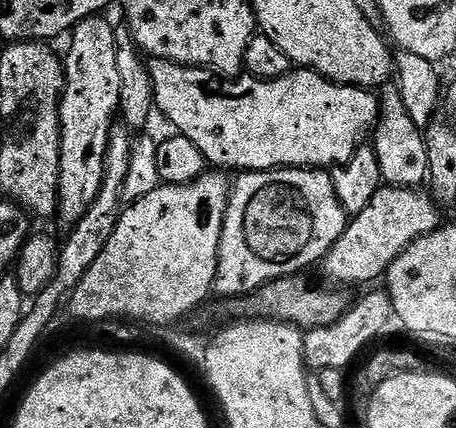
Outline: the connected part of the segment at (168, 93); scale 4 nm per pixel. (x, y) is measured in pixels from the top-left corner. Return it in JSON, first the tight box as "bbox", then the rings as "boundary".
{"bbox":[148,59,380,173],"boundary":[[[152,59],[148,72],[154,85],[155,110],[159,114],[161,111],[179,134],[194,141],[205,160],[216,166],[213,168],[229,167],[232,173],[278,171],[282,167],[335,168],[352,160],[380,119],[380,101],[371,90],[333,83],[311,69],[293,69],[277,79],[221,78],[207,67],[188,67],[184,63]]]}

